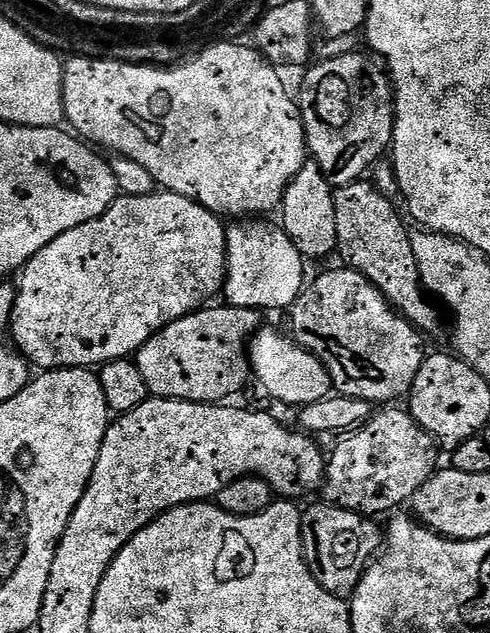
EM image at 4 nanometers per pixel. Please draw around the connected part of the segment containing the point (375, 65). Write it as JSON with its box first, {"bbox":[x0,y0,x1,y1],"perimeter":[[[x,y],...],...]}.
{"bbox":[297,52,395,189],"perimeter":[[[347,52],[344,56],[323,60],[320,64],[312,63],[305,72],[307,77],[303,80],[303,93],[298,93],[297,96],[299,111],[303,114],[303,129],[307,135],[310,159],[319,165],[334,189],[364,179],[368,175],[367,171],[382,156],[384,159],[393,138],[395,90],[391,87],[391,77],[378,59],[367,56],[362,56],[359,52]]]}

